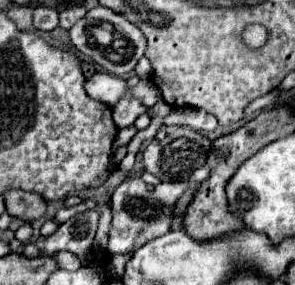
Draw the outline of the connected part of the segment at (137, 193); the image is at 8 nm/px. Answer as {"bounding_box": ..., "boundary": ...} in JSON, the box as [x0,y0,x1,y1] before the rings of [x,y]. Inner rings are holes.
{"bounding_box":[109,178,175,252],"boundary":[[[125,178],[113,192],[113,224],[109,232],[109,252],[131,252],[145,242],[169,232],[175,196],[153,196],[141,178]]]}

